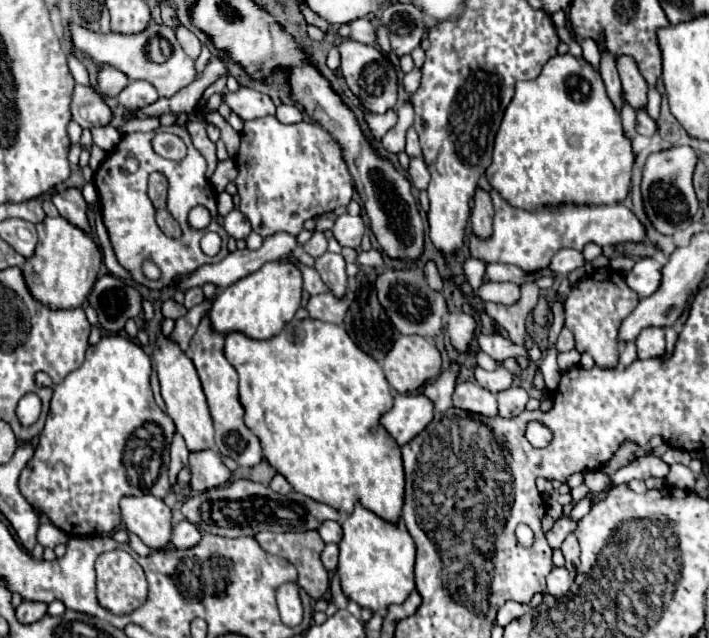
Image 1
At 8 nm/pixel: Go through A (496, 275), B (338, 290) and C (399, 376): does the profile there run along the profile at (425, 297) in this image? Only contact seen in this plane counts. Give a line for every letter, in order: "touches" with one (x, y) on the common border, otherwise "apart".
A: apart
B: apart
C: touches (415, 333)

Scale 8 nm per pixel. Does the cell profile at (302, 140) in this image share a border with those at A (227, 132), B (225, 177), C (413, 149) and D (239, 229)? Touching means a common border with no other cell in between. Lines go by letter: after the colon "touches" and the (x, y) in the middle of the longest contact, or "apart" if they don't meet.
A: touches (239, 145)
B: touches (237, 168)
C: apart
D: touches (245, 216)

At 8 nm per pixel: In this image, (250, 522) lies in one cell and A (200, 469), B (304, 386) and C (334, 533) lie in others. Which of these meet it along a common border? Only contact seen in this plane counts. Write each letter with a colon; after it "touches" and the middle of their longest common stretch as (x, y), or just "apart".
A: touches (213, 487)
B: touches (318, 501)
C: touches (327, 519)

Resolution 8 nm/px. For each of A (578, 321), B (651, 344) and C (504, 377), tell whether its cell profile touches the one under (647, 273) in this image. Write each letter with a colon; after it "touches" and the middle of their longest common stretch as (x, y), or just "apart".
A: touches (630, 288)
B: apart
C: apart

